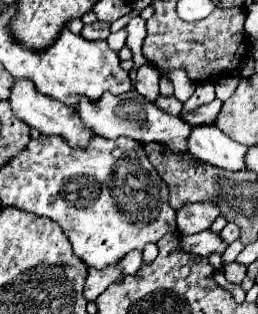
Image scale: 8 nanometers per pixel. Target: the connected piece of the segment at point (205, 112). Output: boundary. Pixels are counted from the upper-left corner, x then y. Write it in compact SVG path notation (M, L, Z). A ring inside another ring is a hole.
M216 98L214 102L210 102L208 106L202 106L194 112L188 112L184 114L182 118L190 124L190 126L196 126L196 124L212 124L216 120L216 116L220 114L220 108L222 108L222 102Z

